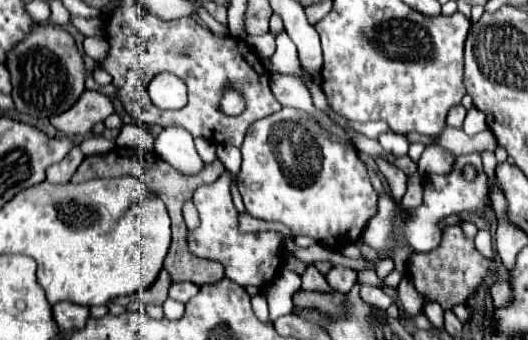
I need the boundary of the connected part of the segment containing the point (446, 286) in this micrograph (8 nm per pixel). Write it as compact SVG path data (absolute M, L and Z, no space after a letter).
M445 226L439 248L427 254L413 254L407 262L407 276L413 282L415 290L425 300L441 304L443 310L465 302L471 294L475 294L487 282L487 278L495 274L497 274L495 262L477 252L473 240L465 238L461 226Z

